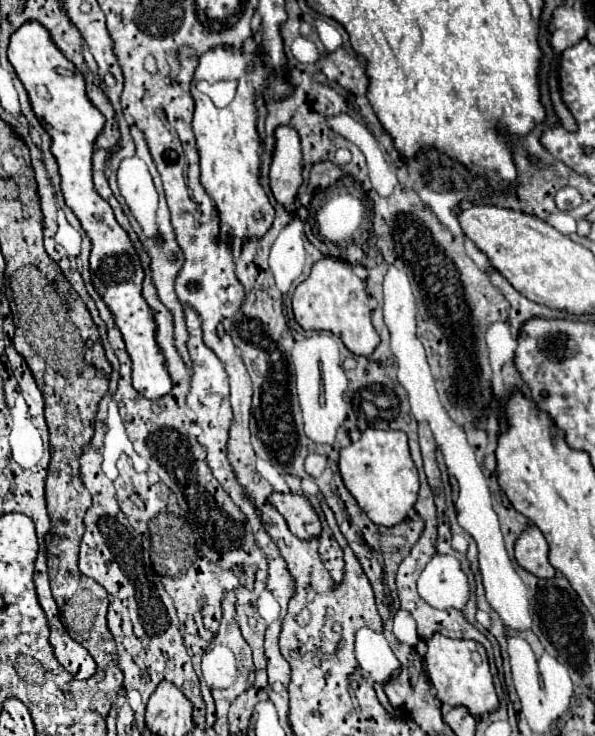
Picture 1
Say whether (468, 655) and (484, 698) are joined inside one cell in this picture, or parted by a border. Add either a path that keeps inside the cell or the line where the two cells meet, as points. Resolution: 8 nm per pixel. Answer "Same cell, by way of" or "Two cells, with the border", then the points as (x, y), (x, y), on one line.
Same cell, by way of (470, 681)

